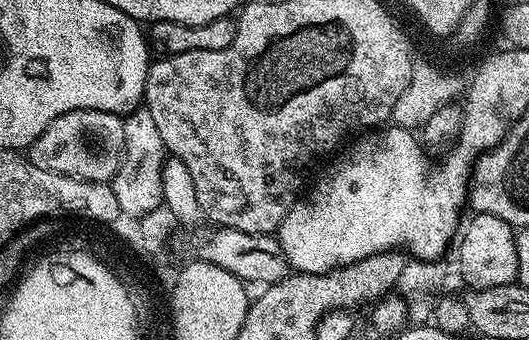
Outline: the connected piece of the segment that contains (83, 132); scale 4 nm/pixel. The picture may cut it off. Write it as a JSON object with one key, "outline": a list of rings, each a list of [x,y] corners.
{"outline":[[[76,109],[59,115],[59,119],[55,119],[55,123],[51,123],[27,150],[28,159],[35,167],[78,177],[80,181],[102,183],[112,182],[123,154],[123,120],[116,112],[107,109]]]}

